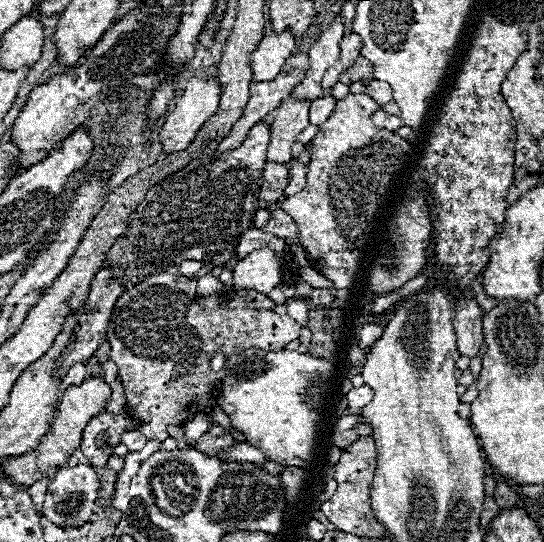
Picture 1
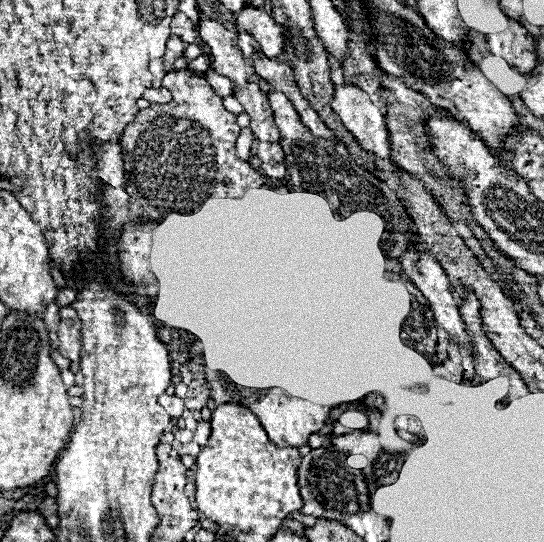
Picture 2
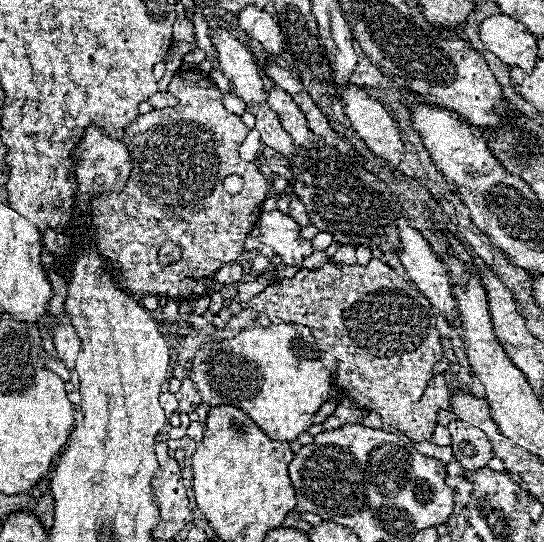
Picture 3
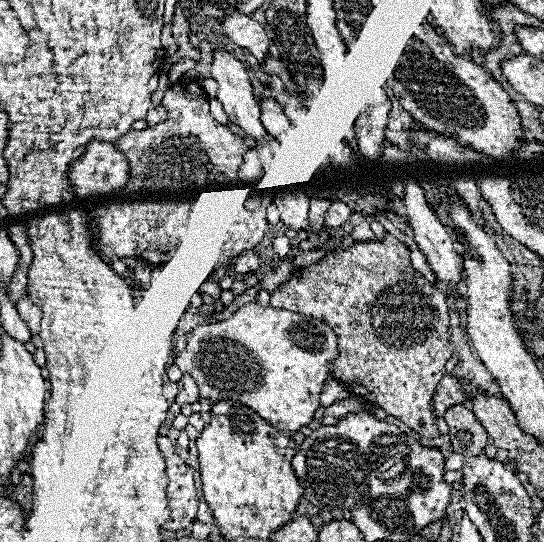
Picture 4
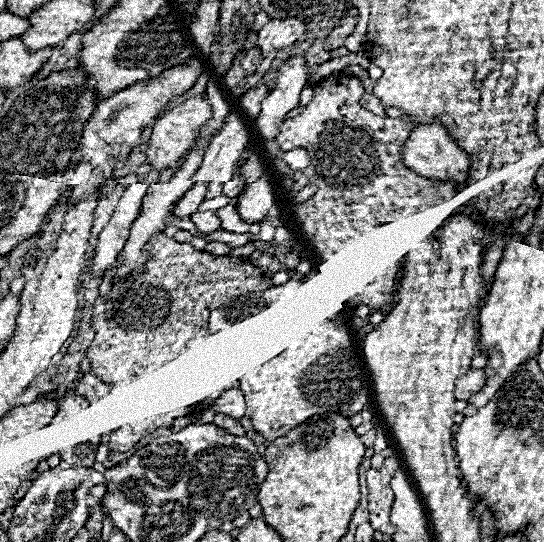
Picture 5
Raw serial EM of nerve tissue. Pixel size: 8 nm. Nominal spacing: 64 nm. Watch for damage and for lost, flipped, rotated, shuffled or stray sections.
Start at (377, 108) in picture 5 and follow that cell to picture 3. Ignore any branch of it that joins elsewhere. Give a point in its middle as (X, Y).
(162, 100)

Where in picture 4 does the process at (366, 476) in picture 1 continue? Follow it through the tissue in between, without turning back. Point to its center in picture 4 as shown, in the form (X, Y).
(183, 503)

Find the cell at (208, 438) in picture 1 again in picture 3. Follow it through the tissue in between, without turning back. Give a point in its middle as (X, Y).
(348, 412)

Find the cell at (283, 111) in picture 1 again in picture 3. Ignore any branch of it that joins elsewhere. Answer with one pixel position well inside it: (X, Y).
(273, 137)

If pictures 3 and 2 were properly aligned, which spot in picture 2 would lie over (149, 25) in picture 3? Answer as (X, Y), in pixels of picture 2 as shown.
(144, 22)

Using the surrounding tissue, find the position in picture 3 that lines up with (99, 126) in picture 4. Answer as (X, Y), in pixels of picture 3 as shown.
(99, 108)

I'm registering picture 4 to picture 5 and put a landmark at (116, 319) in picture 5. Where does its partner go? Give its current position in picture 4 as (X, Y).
(422, 326)

